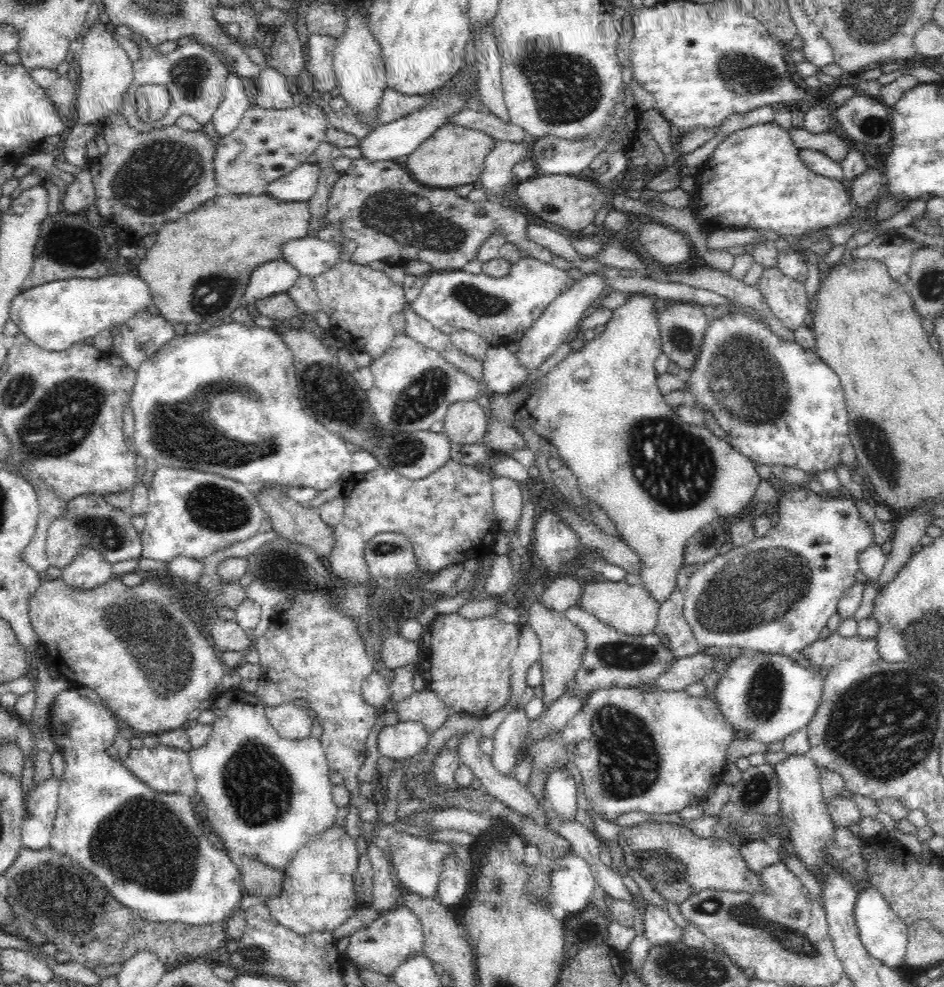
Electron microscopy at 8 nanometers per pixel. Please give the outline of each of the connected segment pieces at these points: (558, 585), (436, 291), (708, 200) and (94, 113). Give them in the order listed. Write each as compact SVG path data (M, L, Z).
M565 574L556 577L551 585L546 588L540 601L546 609L564 613L571 606L578 605L585 583L576 580L578 576Z
M521 257L511 265L506 276L496 278L484 273L472 274L462 270L433 271L421 288L420 294L411 303L411 311L425 318L433 328L450 335L454 330L471 330L478 337L488 340L489 347L507 346L518 342L526 330L536 322L546 307L567 288L568 271L543 263L532 257Z
M776 121L749 126L730 134L693 177L699 188L692 194L696 198L693 211L706 234L720 228L757 228L764 232L778 232L782 237L799 238L810 230L839 226L857 213L841 181L812 172L800 159L800 149L795 146L790 133Z
M100 19L83 34L79 52L80 56L75 64L79 83L75 119L79 124L100 122L109 114L122 111L122 96L133 81L133 61L110 33L109 26Z

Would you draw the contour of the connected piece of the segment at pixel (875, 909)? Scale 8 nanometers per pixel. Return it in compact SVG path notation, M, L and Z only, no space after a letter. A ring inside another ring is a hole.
M858 887L858 898L854 907L859 937L870 957L876 958L883 966L897 968L905 964L907 952L908 925L890 908L876 889Z

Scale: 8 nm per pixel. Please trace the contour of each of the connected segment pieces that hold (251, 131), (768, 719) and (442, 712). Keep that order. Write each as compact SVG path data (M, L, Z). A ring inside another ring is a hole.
M298 102L286 109L251 106L240 124L219 141L214 154L214 178L223 194L257 195L281 176L290 174L327 141L328 117L321 107Z
M745 648L738 658L728 664L728 670L720 680L722 682L717 684L714 700L726 721L735 730L749 732L748 739L767 745L807 728L821 701L825 683L818 669L799 666L795 657L764 654Z
M413 692L398 702L394 710L402 722L420 722L426 732L438 730L451 713L450 707L434 692Z

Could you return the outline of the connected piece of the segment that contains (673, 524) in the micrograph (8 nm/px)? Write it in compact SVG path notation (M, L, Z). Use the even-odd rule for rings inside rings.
M626 294L625 304L612 310L612 313L611 319L605 324L605 328L598 331L594 339L586 341L580 350L571 351L546 376L538 378L532 384L522 384L515 387L506 394L490 393L490 419L487 420L487 429L481 442L498 454L504 452L510 456L514 450L527 447L526 439L514 427L517 421L526 421L526 425L529 425L534 432L542 434L544 439L557 448L559 456L565 461L564 466L568 467L577 478L581 496L585 500L590 500L601 506L621 535L621 540L624 540L634 552L639 554L639 575L642 579L642 587L650 593L654 601L662 604L670 596L670 593L673 592L673 588L676 587L676 574L680 567L685 564L683 556L689 538L698 534L712 520L724 518L728 522L730 519L738 516L744 508L748 508L762 478L758 476L754 469L755 464L749 458L746 458L744 454L740 454L736 448L730 446L729 442L716 437L703 425L692 425L682 422L682 419L676 415L673 408L666 404L663 398L664 395L659 390L657 384L657 375L654 367L655 361L663 352L661 350L661 335L657 325L657 314L659 312L654 309L654 298L645 294ZM652 460L658 460L658 464L662 464L662 466L650 466Z

